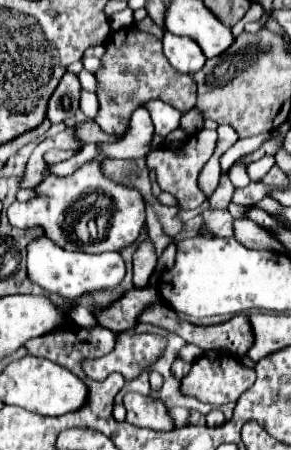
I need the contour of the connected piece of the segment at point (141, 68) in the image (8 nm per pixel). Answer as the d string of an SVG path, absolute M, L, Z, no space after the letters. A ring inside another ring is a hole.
M123 27L113 31L107 39L107 51L101 57L101 69L95 71L97 77L97 101L99 111L95 121L101 123L105 133L125 135L131 113L149 99L161 99L181 113L195 107L195 81L189 75L177 73L163 55L162 41L145 31Z

